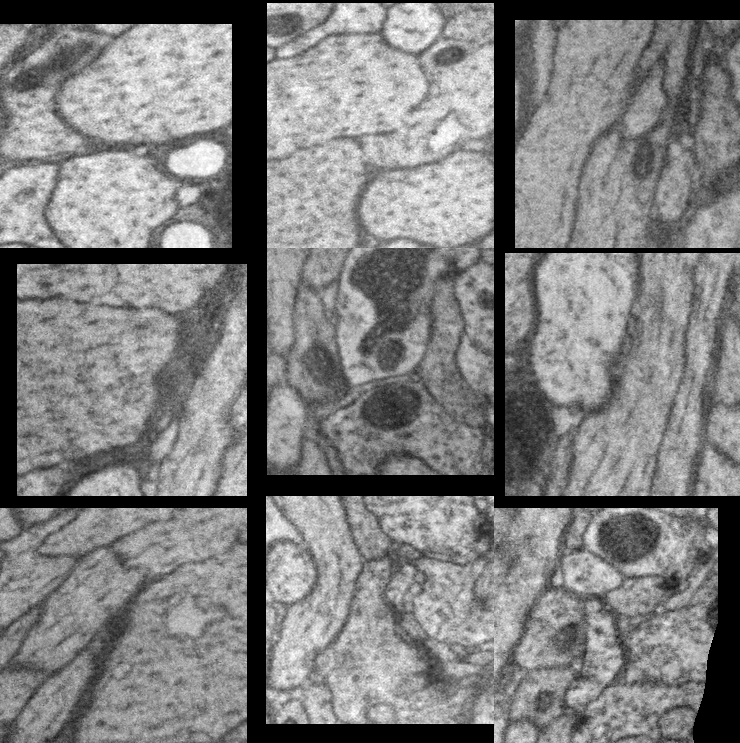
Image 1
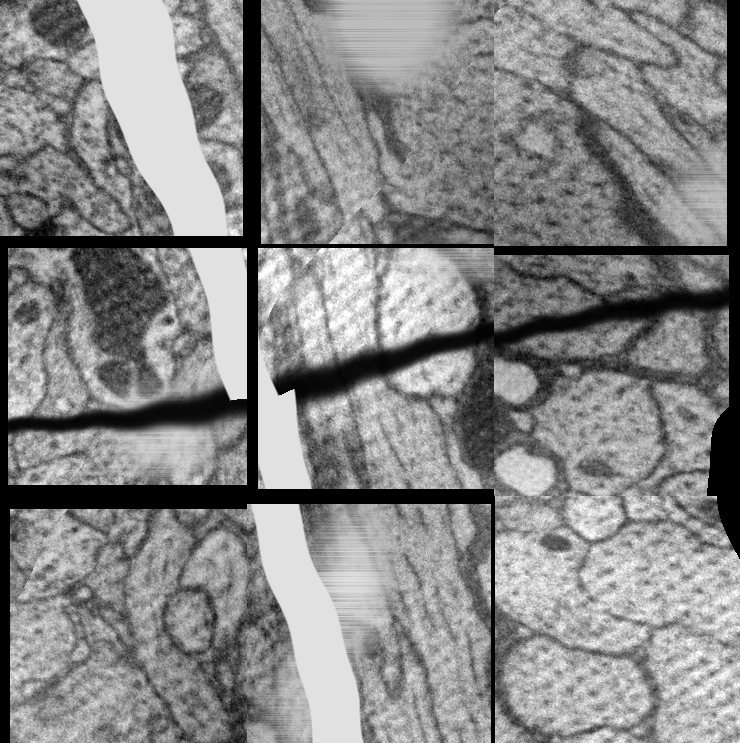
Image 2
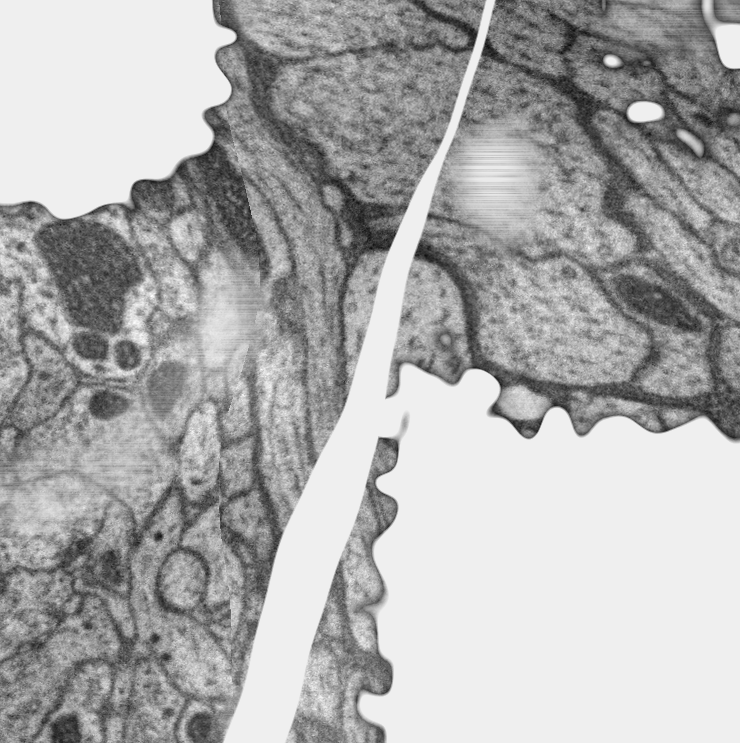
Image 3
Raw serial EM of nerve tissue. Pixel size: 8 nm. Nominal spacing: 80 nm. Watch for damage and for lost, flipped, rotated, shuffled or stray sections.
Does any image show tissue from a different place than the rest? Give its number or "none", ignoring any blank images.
none

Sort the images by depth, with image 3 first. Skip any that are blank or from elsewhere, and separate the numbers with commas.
3, 2, 1

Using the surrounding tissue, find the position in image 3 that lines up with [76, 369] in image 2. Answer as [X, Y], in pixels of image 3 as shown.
[62, 345]

